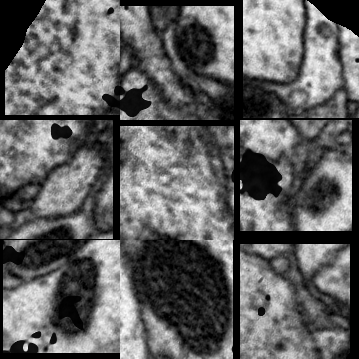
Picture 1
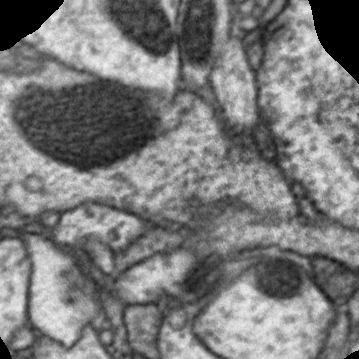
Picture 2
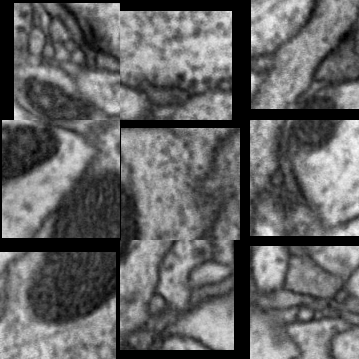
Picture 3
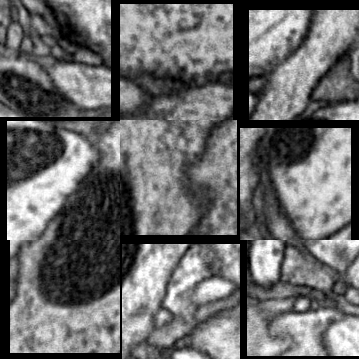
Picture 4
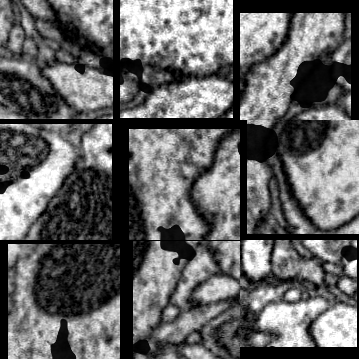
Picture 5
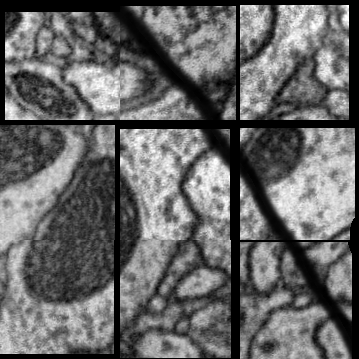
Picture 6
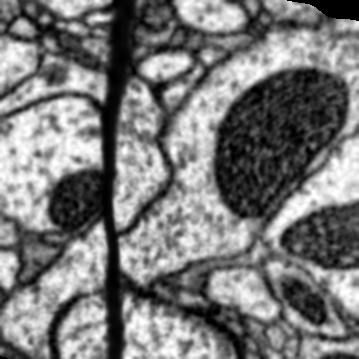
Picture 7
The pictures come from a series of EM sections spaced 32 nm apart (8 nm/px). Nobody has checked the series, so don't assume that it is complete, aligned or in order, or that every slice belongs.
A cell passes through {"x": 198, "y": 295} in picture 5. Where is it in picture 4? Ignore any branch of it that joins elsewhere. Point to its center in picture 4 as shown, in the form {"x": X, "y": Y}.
{"x": 214, "y": 289}

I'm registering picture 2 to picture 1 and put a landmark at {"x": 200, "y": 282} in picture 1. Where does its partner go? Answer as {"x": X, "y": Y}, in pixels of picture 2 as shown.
{"x": 80, "y": 141}

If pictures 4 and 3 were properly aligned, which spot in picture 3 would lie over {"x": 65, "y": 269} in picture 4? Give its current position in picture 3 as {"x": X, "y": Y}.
{"x": 52, "y": 287}

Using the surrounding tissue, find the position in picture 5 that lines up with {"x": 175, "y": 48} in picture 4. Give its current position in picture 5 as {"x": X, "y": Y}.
{"x": 175, "y": 42}

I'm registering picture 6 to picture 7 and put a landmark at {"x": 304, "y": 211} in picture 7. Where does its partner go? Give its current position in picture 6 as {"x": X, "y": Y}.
{"x": 48, "y": 172}

